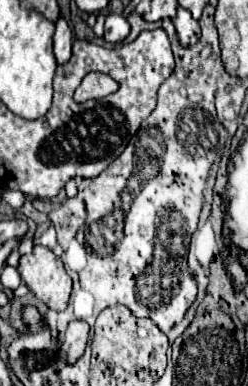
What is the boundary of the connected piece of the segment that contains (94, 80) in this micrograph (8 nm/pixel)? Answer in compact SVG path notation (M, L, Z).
M89 72L83 82L79 84L79 88L75 90L75 102L87 102L87 100L97 100L97 98L105 98L113 92L117 92L119 86L111 76L99 74L99 72Z

